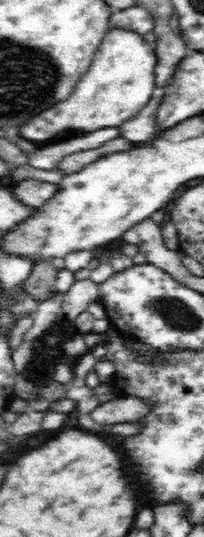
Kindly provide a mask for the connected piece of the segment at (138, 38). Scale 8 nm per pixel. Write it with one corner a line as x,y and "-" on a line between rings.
109,29
96,50
87,74
82,82
76,84
76,90
70,94
70,98
30,118
22,128
18,128
18,136
26,140
48,140
70,128
84,132
118,128
128,118
136,116
154,97
156,66
154,46
150,42
146,43
143,35
128,29

